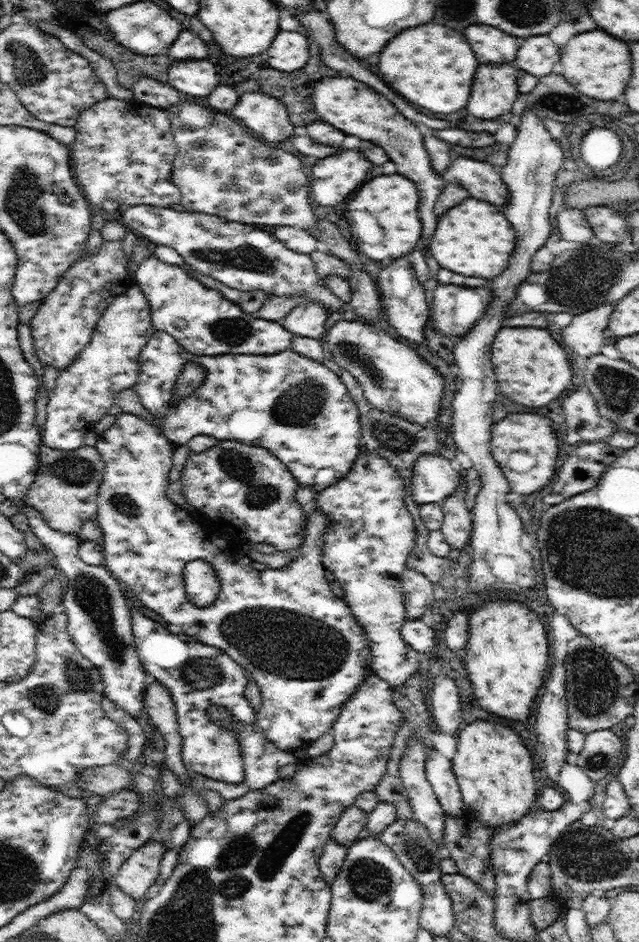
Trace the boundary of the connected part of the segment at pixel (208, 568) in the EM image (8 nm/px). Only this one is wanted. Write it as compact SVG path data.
M191 563L185 566L185 591L187 598L196 607L208 607L219 600L220 579L212 565Z

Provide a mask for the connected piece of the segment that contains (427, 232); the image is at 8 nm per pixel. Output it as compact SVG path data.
M322 78L320 82L314 84L312 98L314 98L316 112L324 122L336 126L338 130L342 130L350 136L370 140L370 142L378 144L380 148L384 148L386 154L390 156L390 160L396 164L398 174L406 176L408 180L412 180L418 186L422 242L428 246L432 240L432 234L436 230L436 222L438 222L438 218L434 216L434 202L438 200L440 192L444 190L446 180L444 180L444 176L436 174L436 170L432 170L428 152L422 144L422 134L418 132L418 128L410 120L406 120L388 98L384 98L382 94L374 92L364 82L358 82L354 78Z

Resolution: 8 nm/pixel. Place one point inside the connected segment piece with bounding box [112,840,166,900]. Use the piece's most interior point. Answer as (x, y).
(140, 870)

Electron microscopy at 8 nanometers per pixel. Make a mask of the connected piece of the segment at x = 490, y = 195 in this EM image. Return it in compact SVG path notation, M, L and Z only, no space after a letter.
M456 158L448 168L454 178L470 192L470 196L486 200L494 206L506 206L508 187L502 181L500 172L494 170L488 162L476 162L472 158Z

